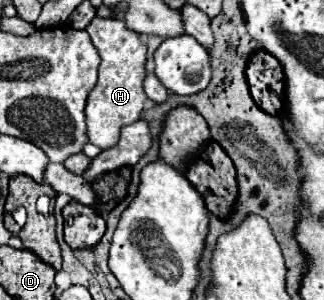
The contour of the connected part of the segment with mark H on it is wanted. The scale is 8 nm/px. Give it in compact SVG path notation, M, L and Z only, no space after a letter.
M95 16L91 24L85 28L91 36L93 46L101 56L99 80L95 88L89 92L85 106L85 122L87 122L87 138L91 144L101 150L115 146L119 140L119 132L123 126L133 124L141 118L143 104L147 100L143 92L145 80L145 52L147 46L141 44L139 34L129 30L123 20L117 18L99 18Z

